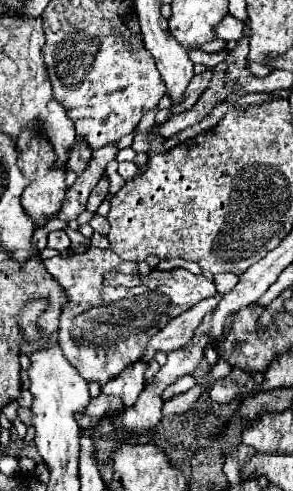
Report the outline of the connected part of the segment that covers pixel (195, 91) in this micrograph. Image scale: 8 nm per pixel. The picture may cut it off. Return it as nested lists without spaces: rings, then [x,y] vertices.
[[[205,70],[203,74],[193,76],[191,84],[187,86],[187,90],[185,90],[185,94],[183,94],[183,100],[171,104],[171,108],[169,108],[171,116],[177,116],[177,114],[181,114],[181,112],[191,110],[191,108],[195,106],[195,102],[201,98],[201,94],[207,90],[211,76],[213,76],[213,70]]]

